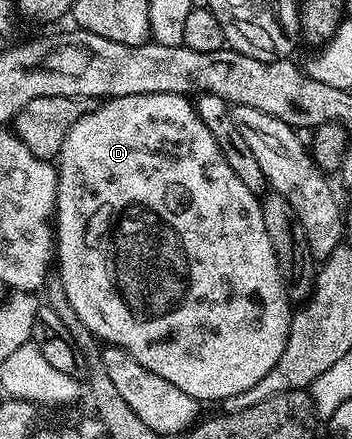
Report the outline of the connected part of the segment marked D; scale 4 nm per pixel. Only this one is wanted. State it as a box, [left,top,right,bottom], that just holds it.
[55,93,291,401]

